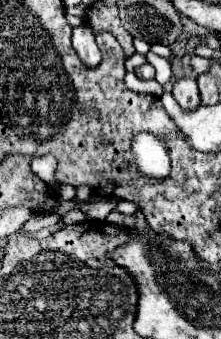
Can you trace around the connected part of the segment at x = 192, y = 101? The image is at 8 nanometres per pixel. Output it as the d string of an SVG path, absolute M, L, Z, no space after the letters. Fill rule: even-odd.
M194 79L176 81L172 95L184 111L194 111L200 105L200 93L198 93L198 85Z

